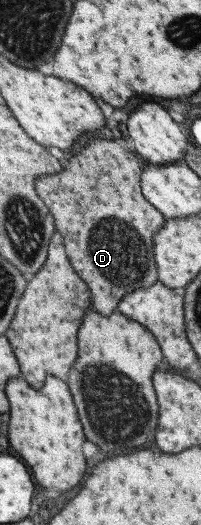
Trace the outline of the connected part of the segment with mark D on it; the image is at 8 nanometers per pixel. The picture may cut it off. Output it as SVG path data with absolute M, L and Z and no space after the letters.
M90 138L63 171L35 179L35 191L55 219L69 263L87 283L93 310L104 316L115 311L123 295L157 282L153 234L165 218L142 196L139 174L140 160L115 140Z

